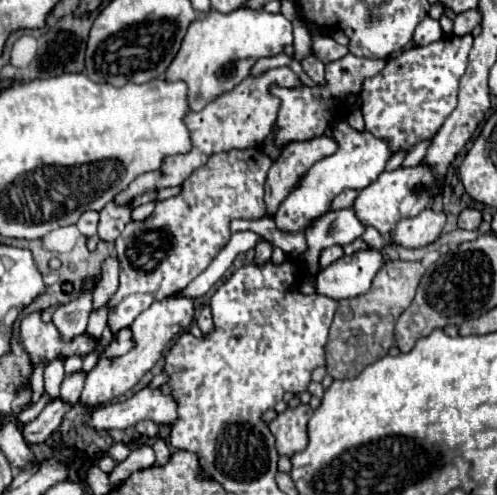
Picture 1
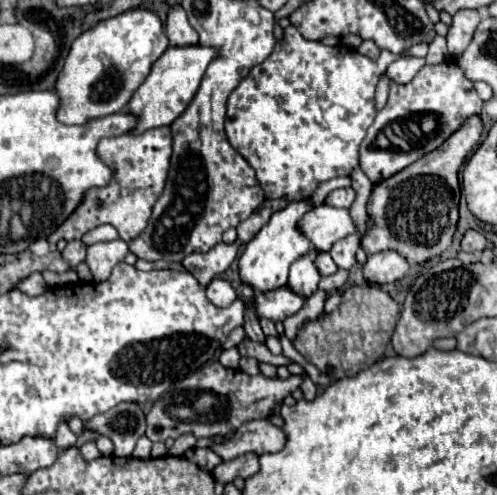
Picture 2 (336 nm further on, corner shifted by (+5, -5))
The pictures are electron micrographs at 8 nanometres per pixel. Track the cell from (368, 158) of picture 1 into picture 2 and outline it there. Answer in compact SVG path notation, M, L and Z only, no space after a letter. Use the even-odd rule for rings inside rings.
M300 199L300 201L290 201L288 207L272 213L268 225L264 225L258 231L258 235L244 247L244 253L240 257L240 277L244 283L254 287L256 291L270 291L270 289L284 287L288 283L290 265L300 255L312 249L312 243L300 231L300 225L298 225L298 221L312 209L314 205L310 203L310 199Z

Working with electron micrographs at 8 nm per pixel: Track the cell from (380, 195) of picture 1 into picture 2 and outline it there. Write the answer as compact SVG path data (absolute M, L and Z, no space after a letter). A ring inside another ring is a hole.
M320 205L306 213L300 221L300 229L318 251L330 251L336 241L356 233L350 211L330 205Z

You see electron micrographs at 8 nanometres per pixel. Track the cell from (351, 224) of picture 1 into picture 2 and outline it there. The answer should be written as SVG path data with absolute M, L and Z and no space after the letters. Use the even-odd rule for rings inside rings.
M312 249L312 253L306 253L304 257L300 257L300 261L292 263L290 269L290 277L288 277L288 287L304 297L310 297L316 289L318 289L318 281L320 281L320 273L314 265L316 261L316 249Z

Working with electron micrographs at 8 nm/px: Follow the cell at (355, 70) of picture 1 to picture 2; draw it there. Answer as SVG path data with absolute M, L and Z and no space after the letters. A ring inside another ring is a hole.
M292 25L284 29L272 55L252 67L248 77L232 91L226 111L226 137L252 165L268 199L286 197L288 201L298 201L310 197L320 183L352 173L358 165L358 147L376 115L374 91L378 79L398 57L382 50L378 59L372 61L344 45L326 47L318 41L308 41Z

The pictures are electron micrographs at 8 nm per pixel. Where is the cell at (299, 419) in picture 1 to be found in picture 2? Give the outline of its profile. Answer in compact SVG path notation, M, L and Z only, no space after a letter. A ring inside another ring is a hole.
M256 419L240 425L234 437L228 439L226 443L212 445L212 451L216 451L224 461L230 461L250 451L256 455L276 453L284 445L286 445L286 435L280 427L272 425L268 419Z

